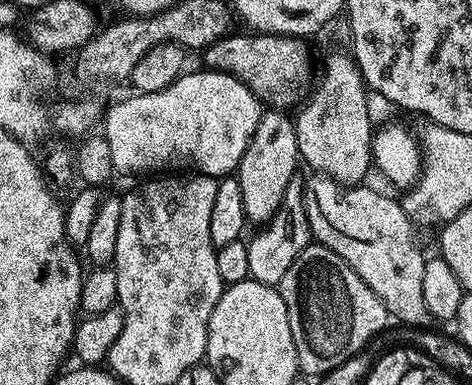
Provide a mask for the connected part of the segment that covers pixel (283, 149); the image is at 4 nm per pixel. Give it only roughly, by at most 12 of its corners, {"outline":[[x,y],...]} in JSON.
{"outline":[[265,111],[234,173],[253,225],[282,206],[299,160],[293,117]]}

